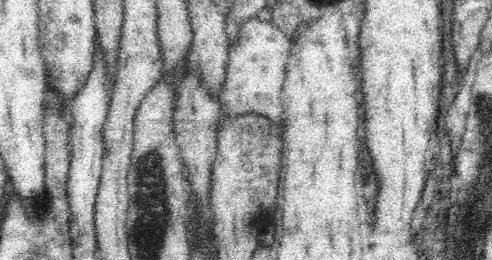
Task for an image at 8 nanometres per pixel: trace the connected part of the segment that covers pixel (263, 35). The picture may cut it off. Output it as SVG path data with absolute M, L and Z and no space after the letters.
M256 17L238 23L238 37L228 47L226 63L226 83L215 99L221 103L223 115L238 117L240 115L261 115L271 119L280 130L284 129L284 106L280 100L282 81L286 79L286 63L290 55L292 41L280 32L271 21L260 21Z

